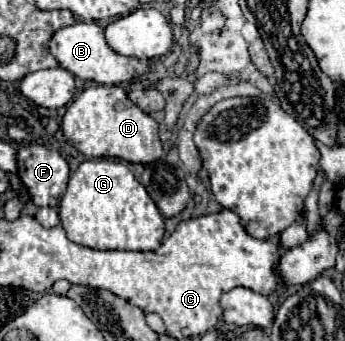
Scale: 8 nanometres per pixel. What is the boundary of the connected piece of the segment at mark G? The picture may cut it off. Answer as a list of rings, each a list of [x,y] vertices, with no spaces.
[[[85,161],[71,175],[67,191],[59,203],[59,219],[73,243],[91,249],[153,251],[161,245],[165,225],[155,201],[135,175],[119,161]]]

